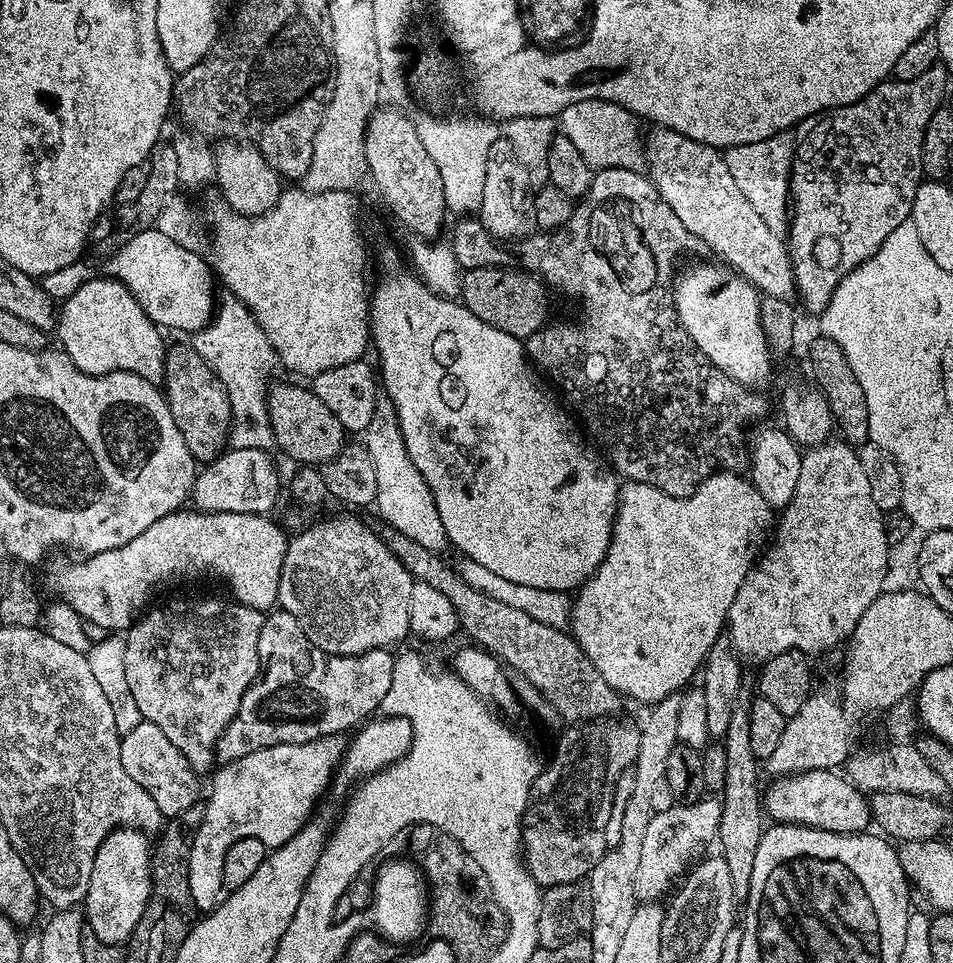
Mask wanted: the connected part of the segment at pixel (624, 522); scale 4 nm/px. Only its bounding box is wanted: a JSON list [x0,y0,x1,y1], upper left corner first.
[570,472,774,706]

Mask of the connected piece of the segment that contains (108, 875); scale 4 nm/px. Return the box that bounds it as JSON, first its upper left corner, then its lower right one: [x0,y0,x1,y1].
[82,828,152,945]

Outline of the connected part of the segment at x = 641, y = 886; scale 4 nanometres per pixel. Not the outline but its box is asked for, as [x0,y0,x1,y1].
[635,798,721,901]

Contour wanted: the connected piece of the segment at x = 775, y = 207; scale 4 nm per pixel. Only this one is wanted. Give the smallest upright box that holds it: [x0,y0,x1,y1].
[723,131,796,233]

